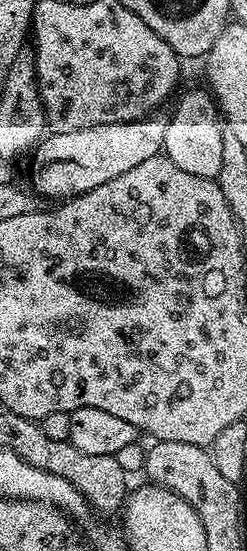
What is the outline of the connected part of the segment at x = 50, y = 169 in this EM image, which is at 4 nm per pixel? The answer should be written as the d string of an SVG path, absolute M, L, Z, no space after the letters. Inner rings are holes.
M153 114L134 122L99 124L69 132L53 131L45 135L31 153L31 191L44 200L52 200L48 202L63 202L94 190L94 186L102 186L102 182L110 182L110 178L118 178L118 174L134 170L134 166L146 162L146 158L161 155L167 125L168 121L163 115Z

